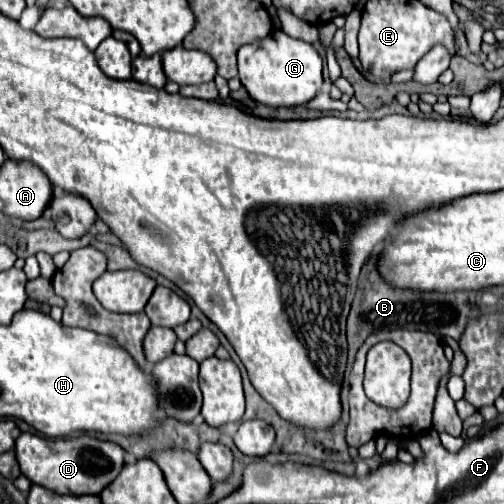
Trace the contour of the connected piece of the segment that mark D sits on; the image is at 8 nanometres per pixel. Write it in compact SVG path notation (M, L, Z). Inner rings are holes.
M20 434L16 440L16 458L22 474L56 494L100 494L124 468L124 450L118 444L90 436L52 440L38 434Z

